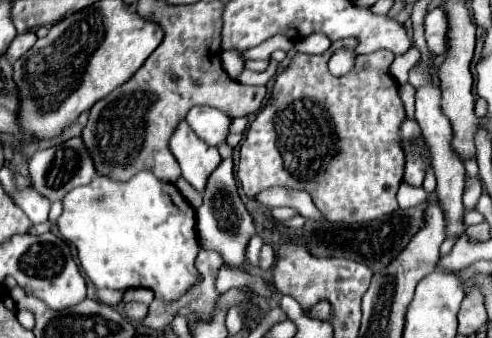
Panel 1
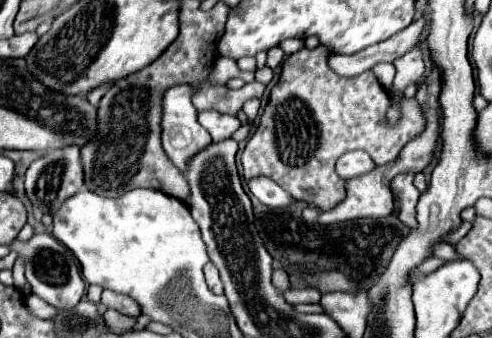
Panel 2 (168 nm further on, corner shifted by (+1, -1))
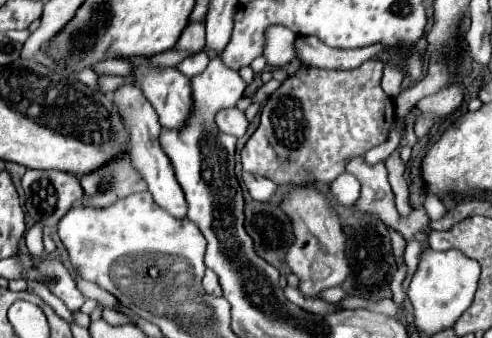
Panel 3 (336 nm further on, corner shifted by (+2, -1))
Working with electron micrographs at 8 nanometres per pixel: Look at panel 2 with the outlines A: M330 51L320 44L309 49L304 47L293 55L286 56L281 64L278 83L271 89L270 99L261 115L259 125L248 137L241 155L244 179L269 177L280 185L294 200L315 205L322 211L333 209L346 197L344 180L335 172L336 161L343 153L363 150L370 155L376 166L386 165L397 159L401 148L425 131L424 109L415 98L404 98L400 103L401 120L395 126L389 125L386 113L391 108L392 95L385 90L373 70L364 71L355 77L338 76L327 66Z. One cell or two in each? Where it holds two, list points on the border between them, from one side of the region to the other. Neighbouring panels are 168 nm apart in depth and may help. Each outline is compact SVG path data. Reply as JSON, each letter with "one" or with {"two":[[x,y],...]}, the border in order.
{"A":"one"}

